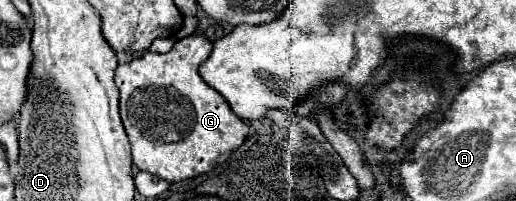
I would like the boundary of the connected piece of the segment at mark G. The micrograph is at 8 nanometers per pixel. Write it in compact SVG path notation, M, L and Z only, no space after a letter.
M193 34L175 42L167 54L147 50L115 70L120 117L131 142L133 164L139 170L167 182L181 182L211 172L243 144L249 126L197 72L211 50L213 44L205 36Z

